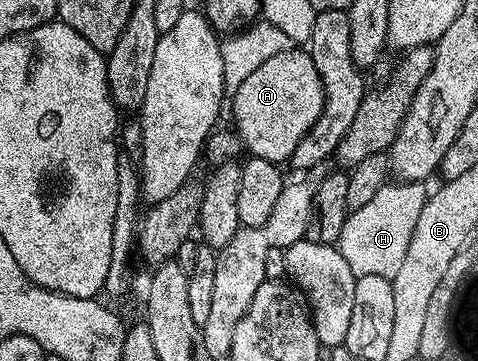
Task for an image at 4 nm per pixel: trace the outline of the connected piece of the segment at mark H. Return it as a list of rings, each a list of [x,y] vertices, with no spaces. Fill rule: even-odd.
[[[388,181],[369,204],[348,213],[337,247],[356,278],[385,276],[392,279],[397,276],[405,260],[405,251],[409,249],[409,240],[413,240],[413,228],[417,228],[421,208],[427,203],[429,190],[425,187],[423,182]]]

